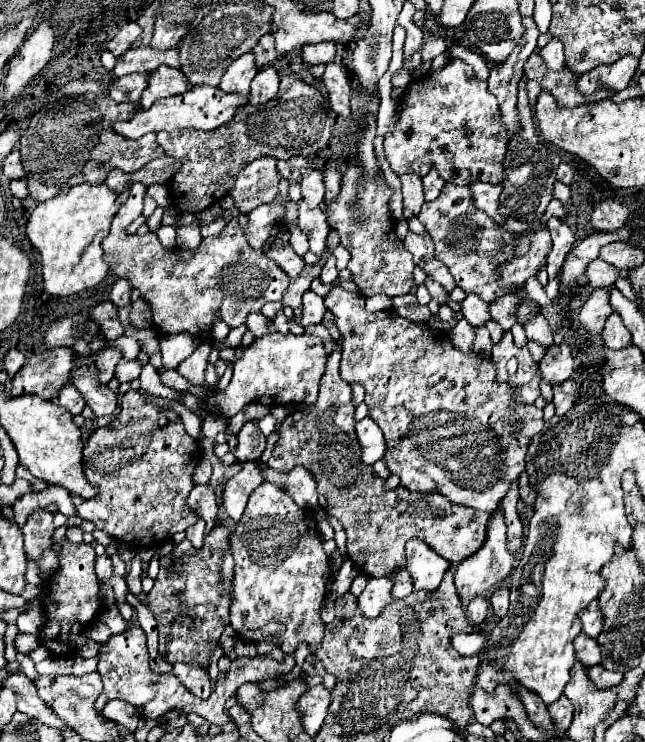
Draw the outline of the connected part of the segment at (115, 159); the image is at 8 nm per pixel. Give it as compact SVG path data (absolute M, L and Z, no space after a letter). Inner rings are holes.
M83 94L77 98L61 98L33 114L19 146L29 196L45 202L75 184L101 184L113 168L135 172L153 158L163 156L155 134L147 134L141 140L127 140L113 132L113 122L131 118L135 108L135 104L115 104L105 94Z

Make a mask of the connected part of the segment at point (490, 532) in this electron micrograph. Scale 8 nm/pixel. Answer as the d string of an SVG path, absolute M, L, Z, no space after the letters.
M499 504L499 508L493 510L493 514L491 514L491 518L487 522L487 538L485 538L483 546L473 556L465 558L457 566L457 572L455 572L455 588L457 588L459 596L465 602L469 602L477 594L485 594L489 590L499 588L507 580L507 576L511 574L515 562L517 562L517 556L507 546L507 526L505 526L505 516L503 516L503 510L501 510L501 504Z

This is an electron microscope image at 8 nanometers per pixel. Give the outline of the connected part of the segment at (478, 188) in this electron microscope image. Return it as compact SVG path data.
M473 182L469 184L471 188L471 200L475 204L477 210L483 210L487 216L491 216L497 224L505 222L505 218L499 214L497 206L499 206L499 194L501 194L501 186L495 184L487 184L487 182Z

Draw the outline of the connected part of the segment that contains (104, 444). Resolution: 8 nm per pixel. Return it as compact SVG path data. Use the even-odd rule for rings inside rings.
M129 390L121 398L119 416L109 426L91 434L83 448L83 474L91 486L97 486L99 494L91 500L71 494L71 500L79 518L93 522L97 530L107 532L117 542L151 546L197 522L185 498L195 486L191 476L201 460L201 456L197 456L199 444L187 436L179 420L173 420L173 412L169 412L171 424L163 428L159 426L159 416L161 412L155 406L147 406L139 392ZM175 434L183 434L183 454L173 456Z

